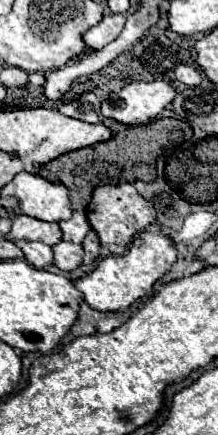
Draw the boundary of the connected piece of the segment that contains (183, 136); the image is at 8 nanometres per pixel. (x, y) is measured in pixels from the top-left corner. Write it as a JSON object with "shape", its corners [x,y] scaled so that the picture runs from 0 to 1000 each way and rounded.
{"shape":[[[477,271],[477,285],[514,299],[514,317],[495,326],[459,326],[404,340],[367,340],[339,349],[312,349],[229,377],[193,382],[183,400],[202,409],[229,409],[229,418],[284,418],[321,437],[321,460],[339,483],[394,483],[422,441],[450,428],[477,423],[550,423],[550,418],[706,418],[720,409],[716,370],[761,345],[798,343],[807,331],[853,326],[881,317],[885,299],[853,280],[798,276],[798,271],[734,271],[688,285],[651,290],[569,290],[550,280],[523,280],[505,271]]]}

